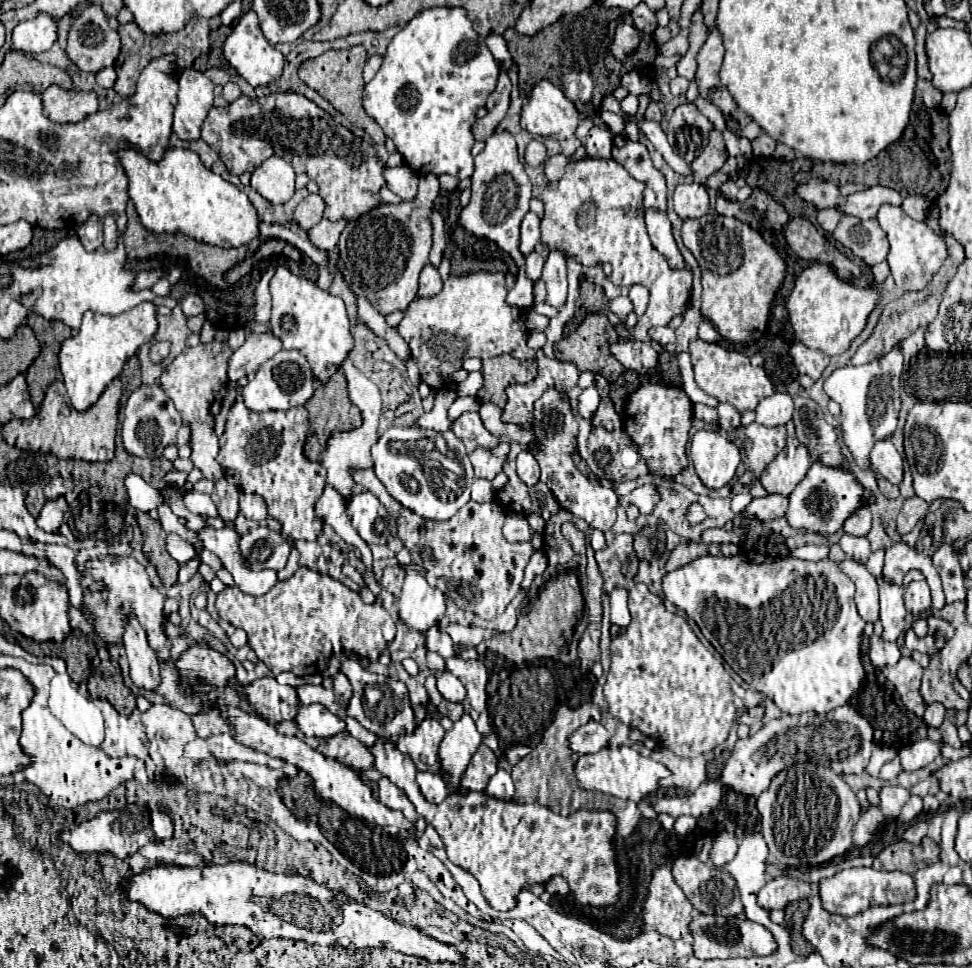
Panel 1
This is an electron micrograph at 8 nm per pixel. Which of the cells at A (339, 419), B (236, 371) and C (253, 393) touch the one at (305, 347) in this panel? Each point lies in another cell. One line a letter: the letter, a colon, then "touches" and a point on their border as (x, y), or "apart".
A: touches (329, 376)
B: touches (277, 337)
C: touches (305, 357)

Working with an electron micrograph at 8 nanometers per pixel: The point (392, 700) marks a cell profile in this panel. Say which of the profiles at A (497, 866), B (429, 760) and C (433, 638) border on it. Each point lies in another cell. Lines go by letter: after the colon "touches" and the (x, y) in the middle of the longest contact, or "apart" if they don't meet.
A: touches (386, 736)
B: touches (405, 734)
C: apart

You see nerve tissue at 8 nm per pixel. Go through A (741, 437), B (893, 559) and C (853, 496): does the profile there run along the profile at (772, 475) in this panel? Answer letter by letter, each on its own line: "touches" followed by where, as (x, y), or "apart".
A: touches (773, 459)
B: apart
C: touches (801, 480)

